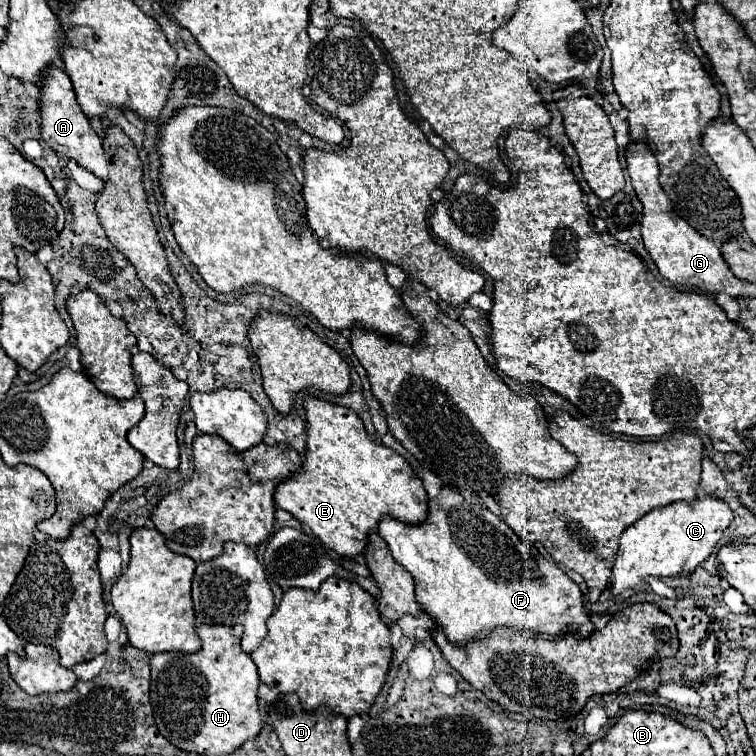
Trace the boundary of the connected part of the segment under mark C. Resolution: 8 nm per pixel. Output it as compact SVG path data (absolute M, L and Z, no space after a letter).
M697 494L693 502L671 502L667 506L655 508L653 512L647 512L643 518L639 518L635 524L625 528L619 544L619 554L613 566L613 576L611 576L611 592L619 596L625 590L635 590L645 576L675 576L679 572L687 574L693 572L697 564L707 560L713 554L715 544L723 536L723 530L733 522L735 514L729 508L727 502L723 502L715 494Z

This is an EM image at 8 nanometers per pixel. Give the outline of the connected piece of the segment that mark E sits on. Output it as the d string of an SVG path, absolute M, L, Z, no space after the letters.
M305 398L303 408L307 420L305 458L301 472L275 488L279 508L307 524L327 548L349 558L363 554L369 530L385 514L407 524L421 524L427 518L427 492L421 478L395 450L375 444L351 408L319 398Z

